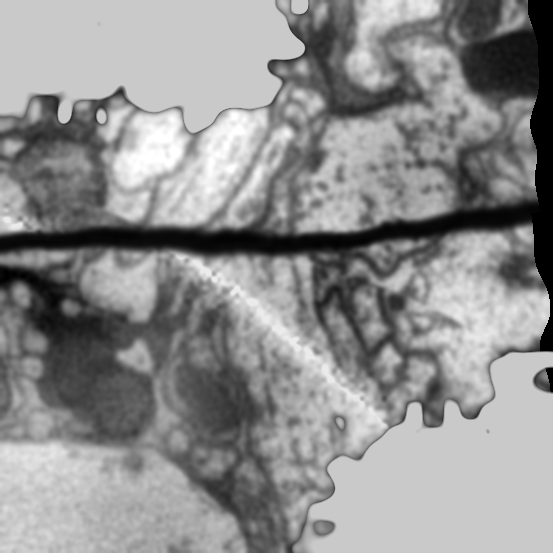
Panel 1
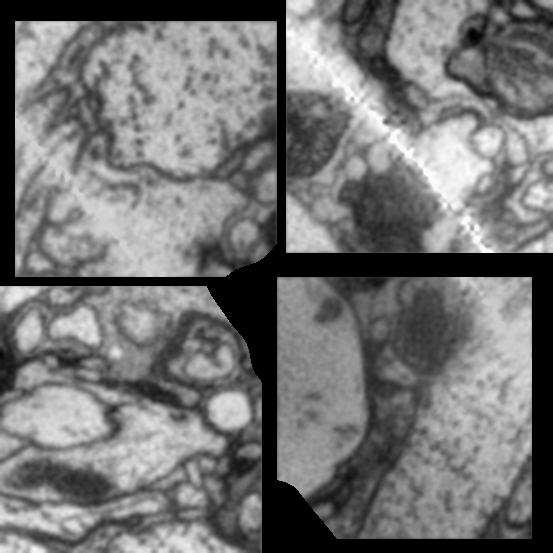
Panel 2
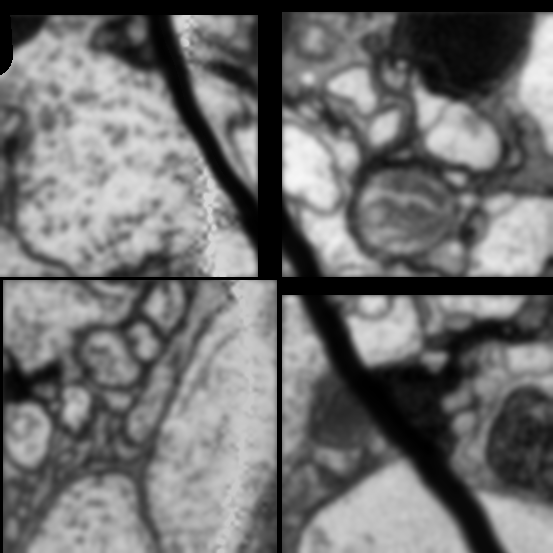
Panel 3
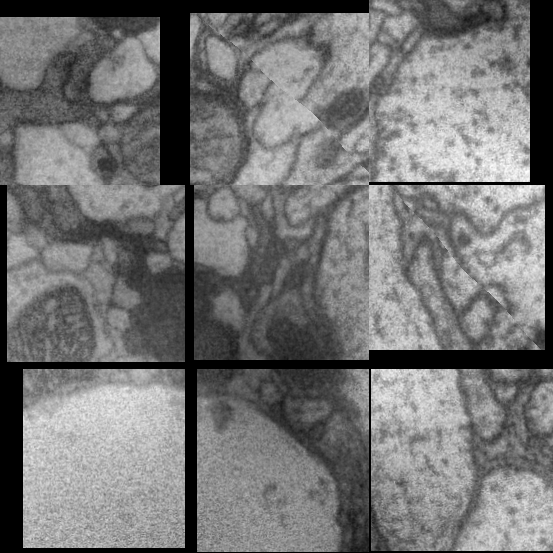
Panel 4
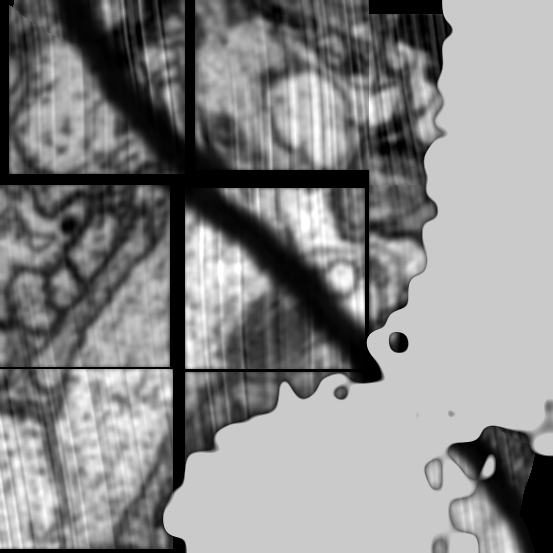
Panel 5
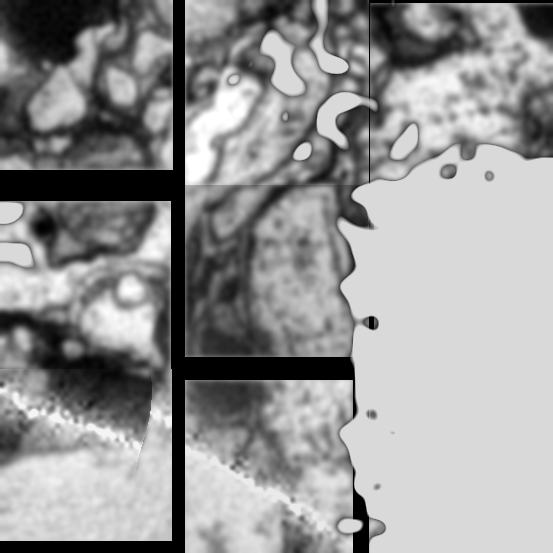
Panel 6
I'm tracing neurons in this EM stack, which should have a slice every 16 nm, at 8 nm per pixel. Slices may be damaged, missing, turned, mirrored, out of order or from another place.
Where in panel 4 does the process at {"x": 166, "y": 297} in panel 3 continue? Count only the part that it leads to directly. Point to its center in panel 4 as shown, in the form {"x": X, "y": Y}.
{"x": 462, "y": 283}

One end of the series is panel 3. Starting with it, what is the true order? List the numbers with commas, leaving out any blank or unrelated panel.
3, 2, 4, 5, 6, 1

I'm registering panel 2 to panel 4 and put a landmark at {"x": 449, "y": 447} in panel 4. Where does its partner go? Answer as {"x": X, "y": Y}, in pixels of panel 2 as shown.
{"x": 475, "y": 501}

